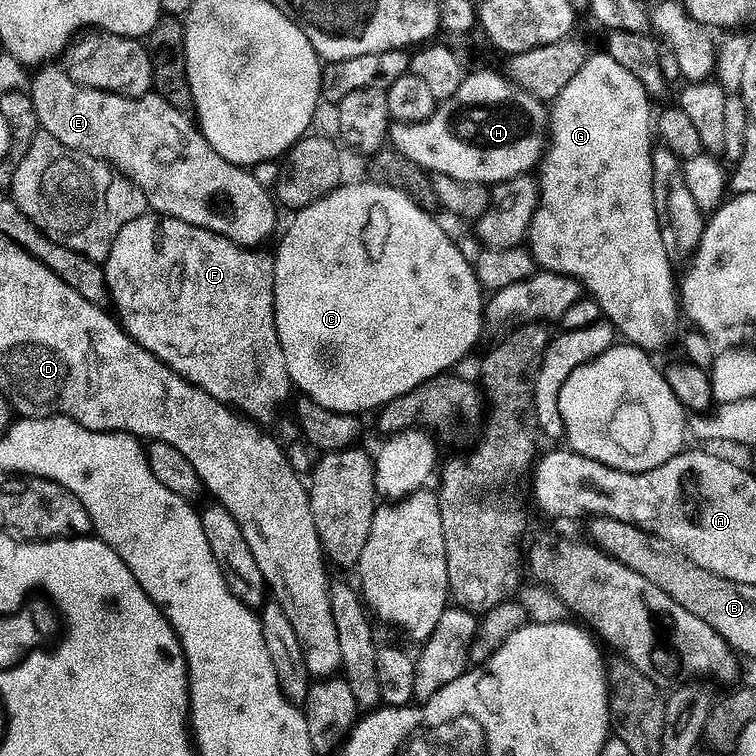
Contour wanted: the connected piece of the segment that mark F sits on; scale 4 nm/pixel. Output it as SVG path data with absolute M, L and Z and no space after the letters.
M146 214L130 222L130 226L126 226L122 234L118 234L102 267L108 283L110 304L116 307L115 315L124 331L139 348L161 360L171 372L177 372L187 384L192 384L206 394L210 394L210 398L214 398L219 404L225 404L227 408L243 414L249 421L265 426L264 424L270 423L275 418L276 411L287 402L288 395L294 392L294 385L286 366L286 354L282 350L282 342L276 325L276 270L271 259L259 260L256 256L259 255L255 251L239 248L237 244L231 244L226 238L205 228L190 226L181 220L161 218L156 214Z

